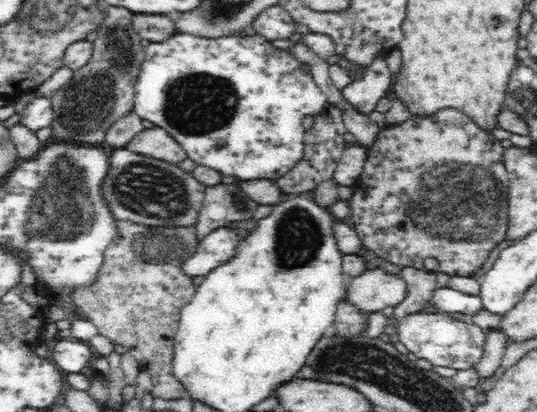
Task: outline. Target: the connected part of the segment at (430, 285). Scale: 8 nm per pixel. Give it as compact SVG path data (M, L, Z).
M410 266L400 269L401 276L407 283L408 293L398 306L392 308L393 316L398 321L410 313L422 311L422 308L426 308L428 300L438 286L437 276L433 272L417 270L417 268Z

